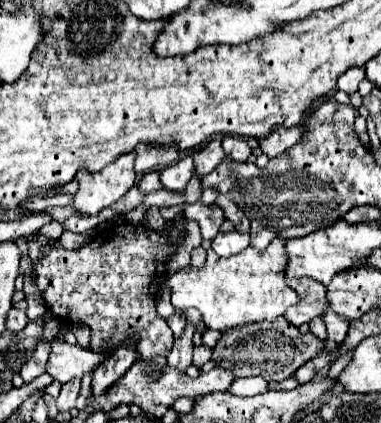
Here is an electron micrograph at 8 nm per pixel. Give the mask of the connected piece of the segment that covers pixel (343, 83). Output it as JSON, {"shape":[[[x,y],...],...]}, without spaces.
{"shape":[[[350,68],[338,78],[336,88],[346,94],[354,94],[358,90],[358,84],[362,78],[364,78],[364,68]]]}

